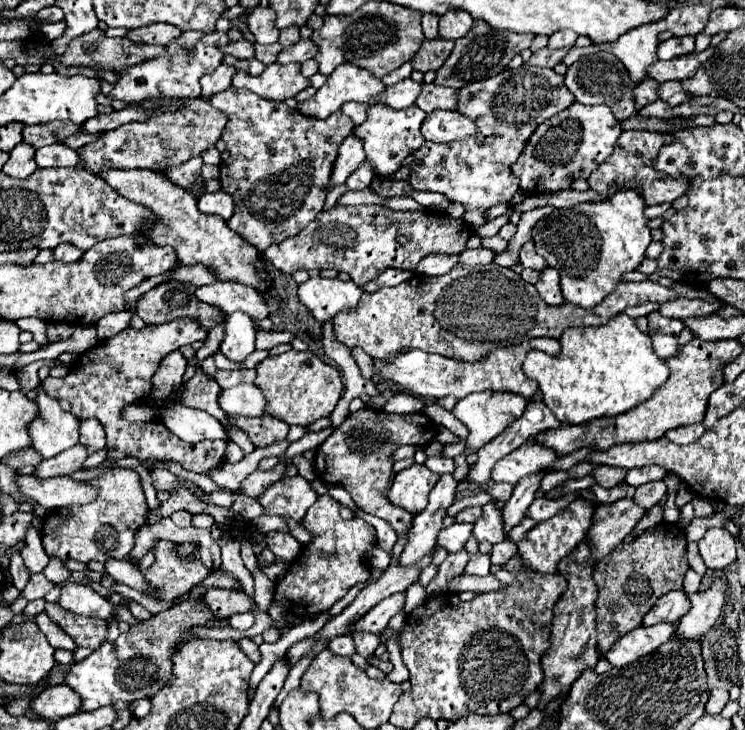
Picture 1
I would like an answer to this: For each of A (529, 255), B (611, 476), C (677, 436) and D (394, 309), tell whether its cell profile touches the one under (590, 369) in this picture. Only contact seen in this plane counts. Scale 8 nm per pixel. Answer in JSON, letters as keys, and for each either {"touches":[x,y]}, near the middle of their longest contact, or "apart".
{"A":"apart","B":"apart","C":"apart","D":{"touches":[589,326]}}

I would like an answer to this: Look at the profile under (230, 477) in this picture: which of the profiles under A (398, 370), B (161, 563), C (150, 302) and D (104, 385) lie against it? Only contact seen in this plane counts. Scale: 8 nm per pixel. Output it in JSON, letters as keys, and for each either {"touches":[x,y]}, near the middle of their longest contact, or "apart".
{"A":"apart","B":"apart","C":"apart","D":{"touches":[215,467]}}

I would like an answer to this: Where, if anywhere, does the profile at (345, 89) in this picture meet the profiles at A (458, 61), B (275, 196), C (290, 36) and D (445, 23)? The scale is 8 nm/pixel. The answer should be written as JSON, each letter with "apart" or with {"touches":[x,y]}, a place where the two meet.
{"A":"apart","B":{"touches":[316,118]},"C":"apart","D":"apart"}

